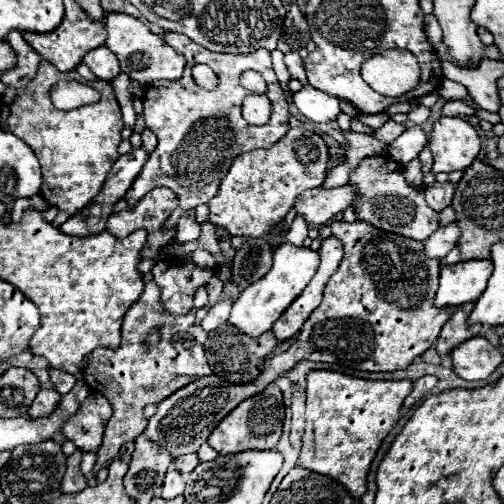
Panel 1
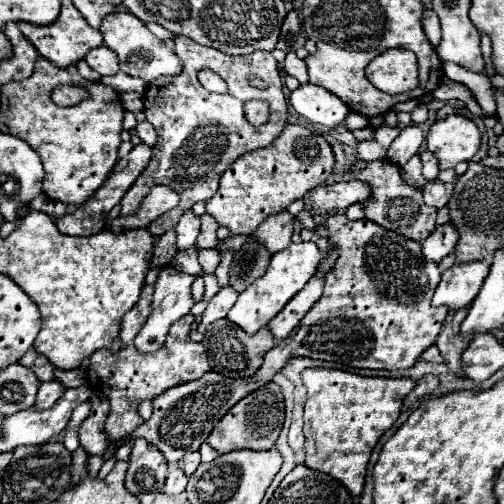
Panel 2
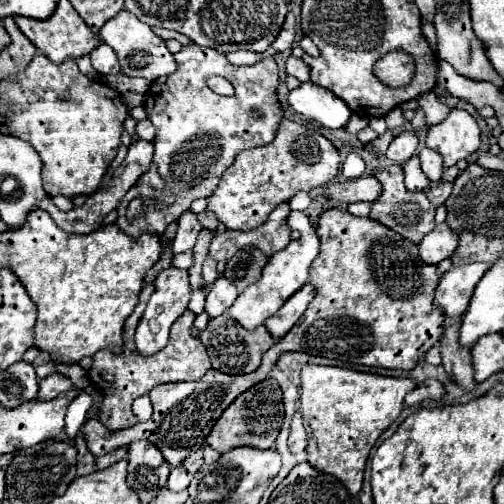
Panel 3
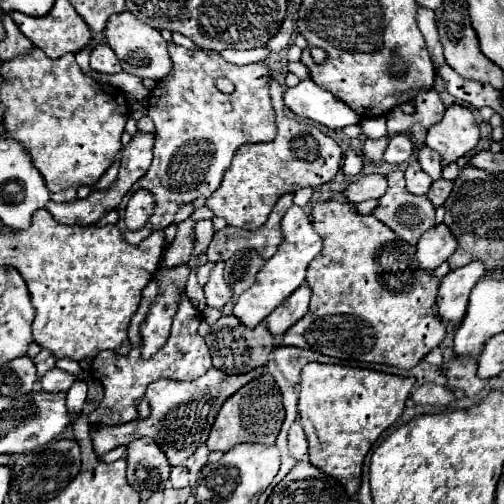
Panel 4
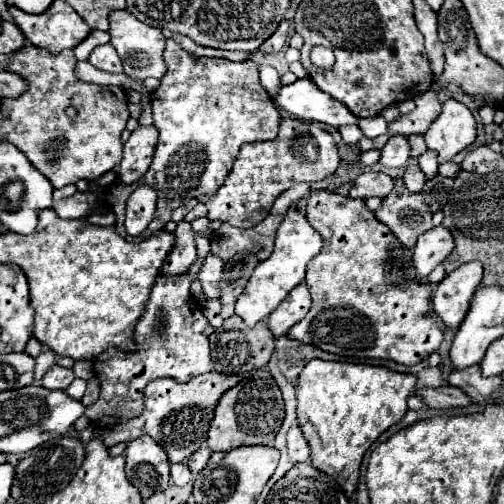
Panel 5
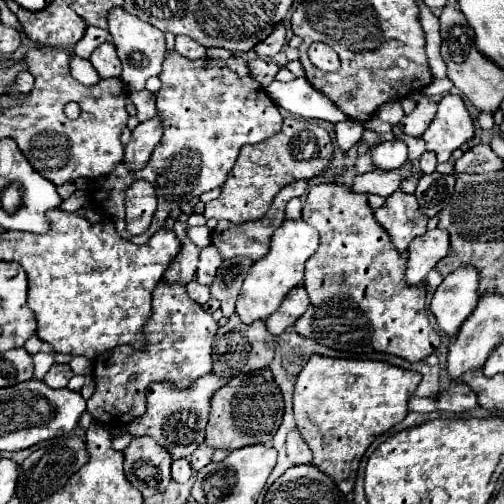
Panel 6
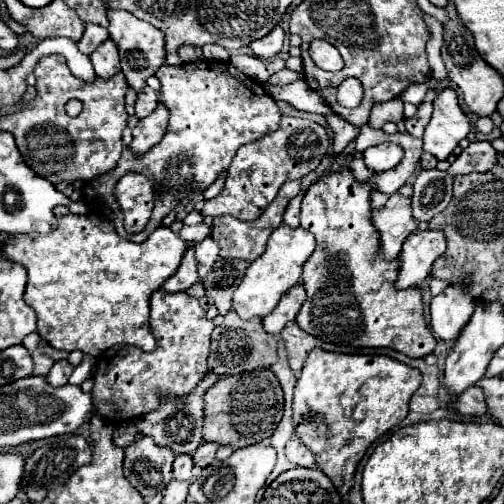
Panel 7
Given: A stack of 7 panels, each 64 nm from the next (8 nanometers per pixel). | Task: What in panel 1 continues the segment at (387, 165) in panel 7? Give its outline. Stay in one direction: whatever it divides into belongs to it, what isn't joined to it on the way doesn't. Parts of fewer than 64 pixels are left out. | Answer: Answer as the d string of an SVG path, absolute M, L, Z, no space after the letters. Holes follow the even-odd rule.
M420 126L408 128L404 134L400 134L390 146L388 154L394 158L398 164L408 164L410 160L418 158L422 148L428 144L428 134Z

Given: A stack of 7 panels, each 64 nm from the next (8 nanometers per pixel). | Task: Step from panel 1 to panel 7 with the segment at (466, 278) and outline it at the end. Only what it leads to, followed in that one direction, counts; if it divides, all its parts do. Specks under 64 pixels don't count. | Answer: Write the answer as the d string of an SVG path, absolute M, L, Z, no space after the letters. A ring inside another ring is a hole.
M450 284L430 302L432 332L448 346L452 346L460 336L460 330L470 320L474 306L476 300L468 294L466 288L460 288L460 284Z

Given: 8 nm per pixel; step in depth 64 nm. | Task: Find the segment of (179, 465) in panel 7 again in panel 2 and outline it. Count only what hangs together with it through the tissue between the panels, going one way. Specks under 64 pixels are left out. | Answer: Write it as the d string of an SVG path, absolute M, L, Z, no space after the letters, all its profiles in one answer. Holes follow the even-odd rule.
M170 468L168 472L168 478L166 478L166 484L164 484L164 494L180 494L186 490L186 474L180 470L180 468Z

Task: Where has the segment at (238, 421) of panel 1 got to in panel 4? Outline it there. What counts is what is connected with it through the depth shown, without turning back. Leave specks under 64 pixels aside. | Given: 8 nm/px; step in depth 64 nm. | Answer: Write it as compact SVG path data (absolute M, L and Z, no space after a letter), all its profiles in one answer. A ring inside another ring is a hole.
M270 374L260 376L260 380L252 380L252 384L246 384L242 392L236 392L220 414L216 416L216 422L210 430L210 436L206 440L206 446L210 450L220 450L228 452L230 448L250 442L250 444L274 444L276 436L280 432L280 426L284 422L284 404L282 404L282 394L278 384Z

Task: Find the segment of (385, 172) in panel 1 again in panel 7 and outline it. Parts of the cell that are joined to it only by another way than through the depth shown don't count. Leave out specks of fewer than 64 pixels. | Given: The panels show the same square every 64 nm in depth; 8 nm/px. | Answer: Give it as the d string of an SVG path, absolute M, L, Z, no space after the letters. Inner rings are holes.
M400 192L392 194L382 208L372 212L372 222L380 232L384 258L398 258L404 240L418 230L418 222L412 216L412 200Z

